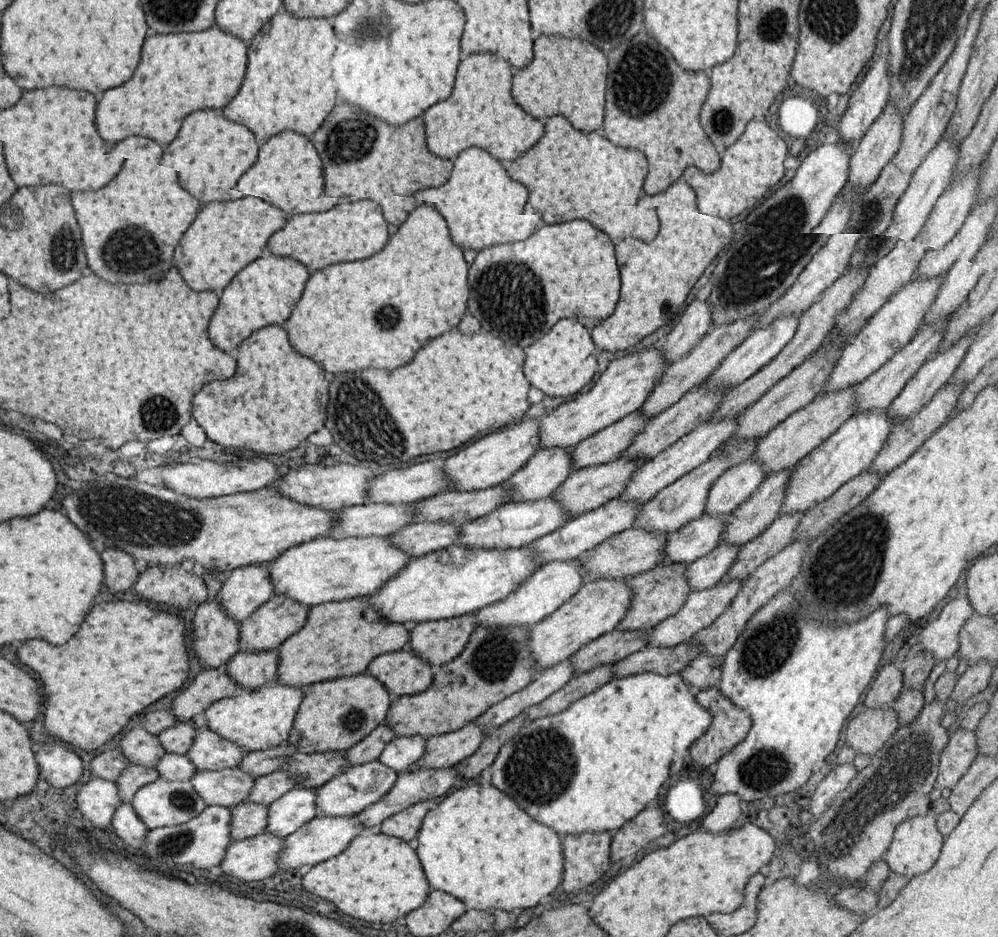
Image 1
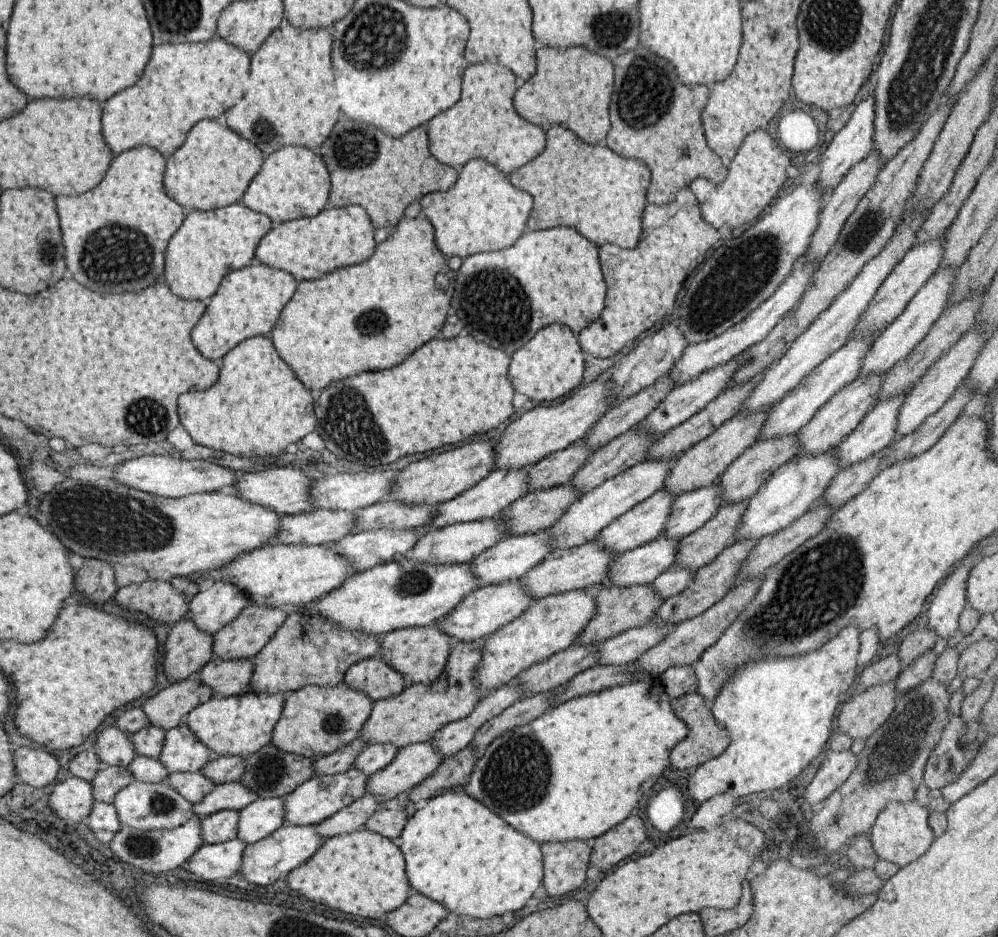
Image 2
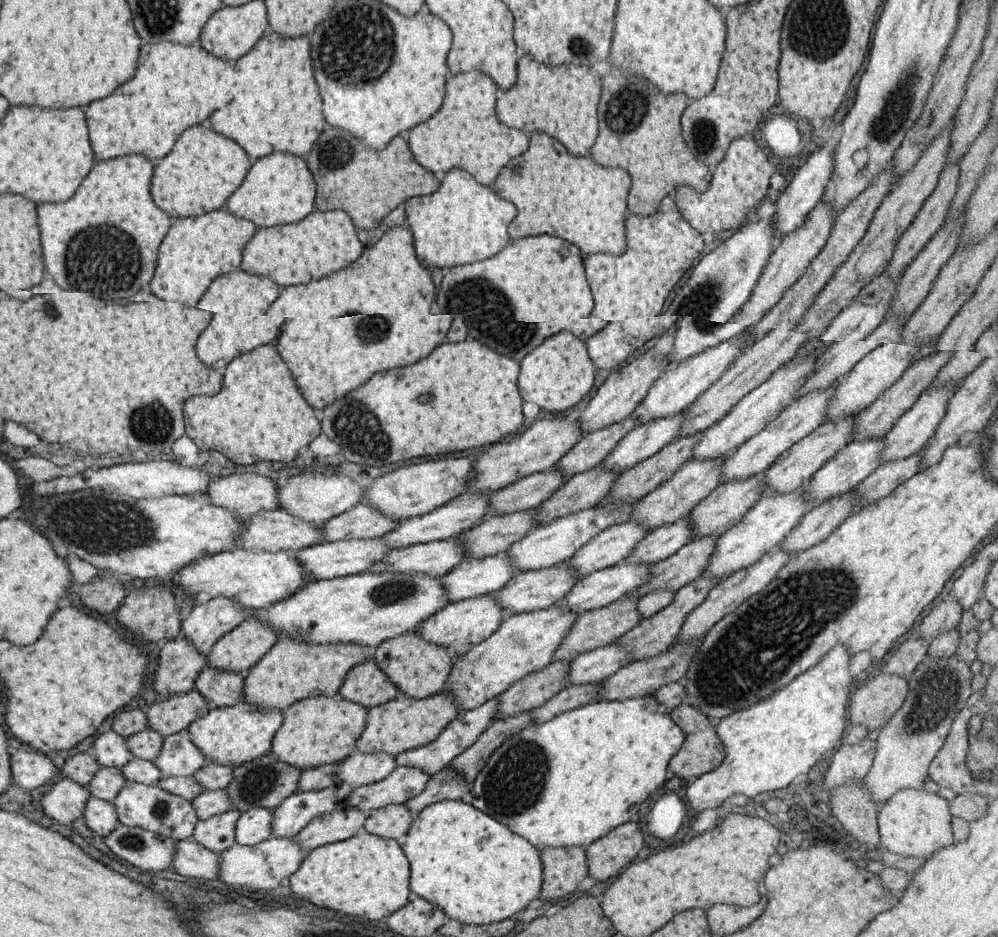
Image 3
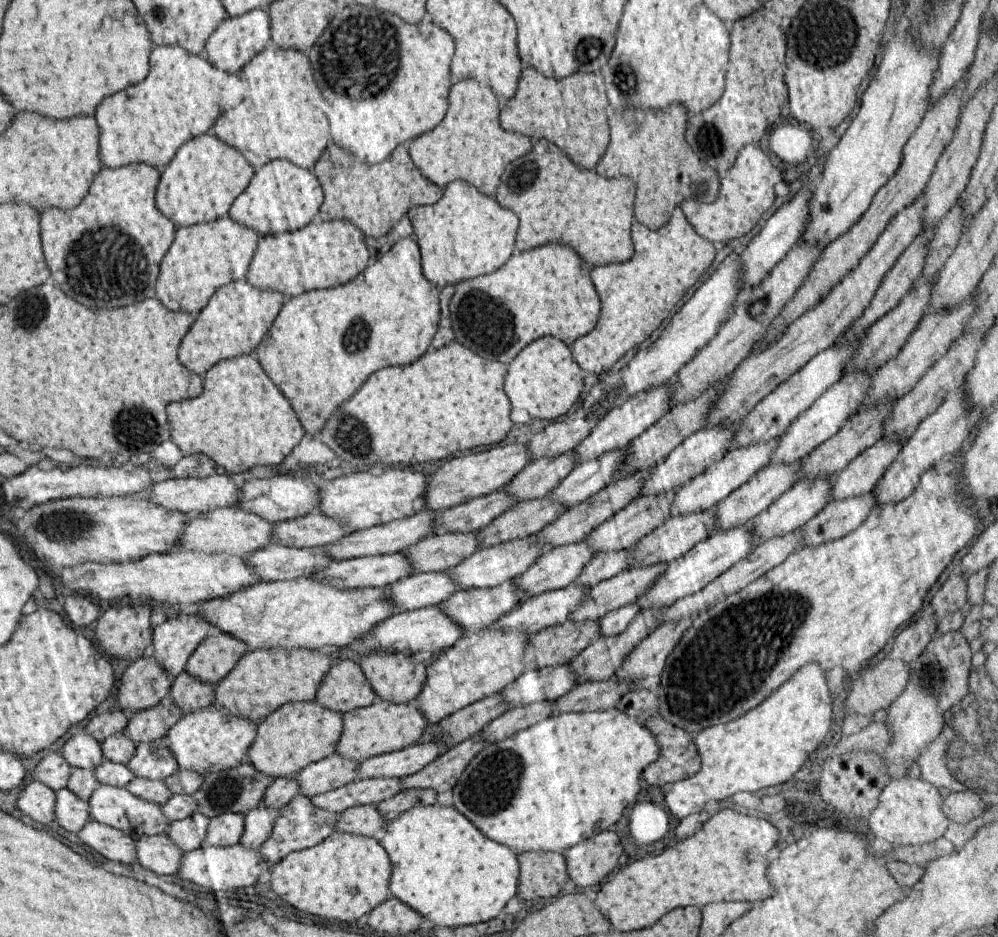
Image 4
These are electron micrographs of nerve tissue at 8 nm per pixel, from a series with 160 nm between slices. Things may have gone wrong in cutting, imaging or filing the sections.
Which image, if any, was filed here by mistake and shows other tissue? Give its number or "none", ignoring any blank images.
none

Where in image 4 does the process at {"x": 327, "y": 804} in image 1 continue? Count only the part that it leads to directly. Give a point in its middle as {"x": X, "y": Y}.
{"x": 258, "y": 823}

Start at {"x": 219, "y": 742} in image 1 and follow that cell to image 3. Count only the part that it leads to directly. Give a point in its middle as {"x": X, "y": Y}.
{"x": 179, "y": 758}

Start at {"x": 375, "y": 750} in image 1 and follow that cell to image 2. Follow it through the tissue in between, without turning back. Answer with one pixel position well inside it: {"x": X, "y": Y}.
{"x": 339, "y": 762}

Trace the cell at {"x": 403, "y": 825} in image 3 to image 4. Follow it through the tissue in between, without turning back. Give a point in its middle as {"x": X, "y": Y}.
{"x": 357, "y": 820}

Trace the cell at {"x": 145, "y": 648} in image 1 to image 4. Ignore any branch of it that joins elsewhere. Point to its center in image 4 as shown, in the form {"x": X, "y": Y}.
{"x": 28, "y": 693}

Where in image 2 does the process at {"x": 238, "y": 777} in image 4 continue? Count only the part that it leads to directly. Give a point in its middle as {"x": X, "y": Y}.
{"x": 271, "y": 774}

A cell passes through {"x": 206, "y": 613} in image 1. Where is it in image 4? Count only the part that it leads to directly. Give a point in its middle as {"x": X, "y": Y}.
{"x": 143, "y": 685}

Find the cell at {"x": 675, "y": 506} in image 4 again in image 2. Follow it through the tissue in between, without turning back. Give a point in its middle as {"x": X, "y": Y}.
{"x": 789, "y": 416}

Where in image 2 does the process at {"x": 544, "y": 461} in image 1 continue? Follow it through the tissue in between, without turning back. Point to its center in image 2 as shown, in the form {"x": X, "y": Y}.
{"x": 493, "y": 493}

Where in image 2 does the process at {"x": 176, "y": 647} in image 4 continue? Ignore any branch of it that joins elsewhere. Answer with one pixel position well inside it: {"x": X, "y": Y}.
{"x": 211, "y": 610}

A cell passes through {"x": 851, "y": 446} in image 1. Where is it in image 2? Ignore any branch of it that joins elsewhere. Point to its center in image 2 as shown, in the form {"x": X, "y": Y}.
{"x": 790, "y": 490}

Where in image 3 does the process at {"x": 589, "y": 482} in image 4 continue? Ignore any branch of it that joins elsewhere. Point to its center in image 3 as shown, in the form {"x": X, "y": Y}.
{"x": 644, "y": 441}

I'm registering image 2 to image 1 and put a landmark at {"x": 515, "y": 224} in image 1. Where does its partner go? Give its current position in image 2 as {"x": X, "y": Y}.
{"x": 505, "y": 223}

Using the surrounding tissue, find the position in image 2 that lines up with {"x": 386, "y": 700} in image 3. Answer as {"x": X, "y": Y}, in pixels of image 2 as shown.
{"x": 375, "y": 699}

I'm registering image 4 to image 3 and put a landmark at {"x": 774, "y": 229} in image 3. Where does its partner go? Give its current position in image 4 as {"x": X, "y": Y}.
{"x": 785, "y": 230}

